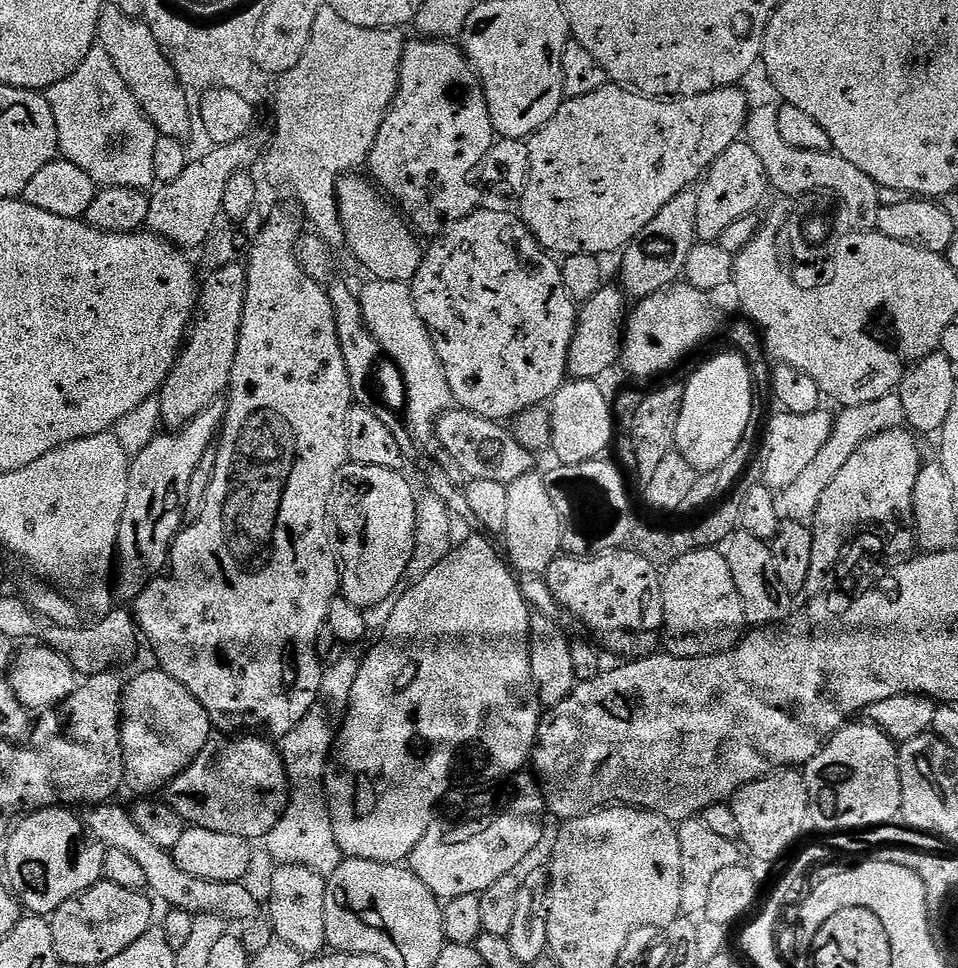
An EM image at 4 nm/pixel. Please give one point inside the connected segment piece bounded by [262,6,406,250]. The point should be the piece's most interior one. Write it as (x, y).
(329, 107)

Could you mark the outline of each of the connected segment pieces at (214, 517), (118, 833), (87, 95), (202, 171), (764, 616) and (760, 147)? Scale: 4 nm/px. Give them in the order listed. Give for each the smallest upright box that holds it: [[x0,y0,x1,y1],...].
[[134,208,354,738],[86,802,256,922],[46,46,157,189],[147,138,262,250],[722,530,794,625],[743,104,882,230]]

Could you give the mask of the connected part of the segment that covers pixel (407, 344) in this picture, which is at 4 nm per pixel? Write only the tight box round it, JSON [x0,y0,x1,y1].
[358,278,454,434]

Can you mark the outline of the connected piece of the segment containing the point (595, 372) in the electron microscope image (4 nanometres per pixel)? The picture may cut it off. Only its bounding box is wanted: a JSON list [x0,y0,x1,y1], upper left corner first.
[568,283,630,381]

